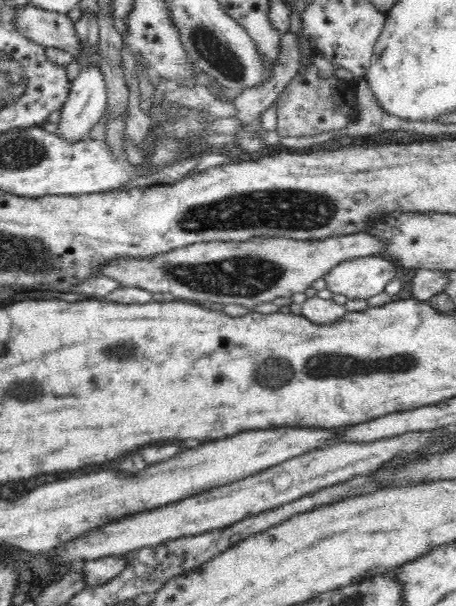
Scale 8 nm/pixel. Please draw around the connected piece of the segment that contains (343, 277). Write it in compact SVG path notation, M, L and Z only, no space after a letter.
M380 255L354 258L334 266L323 279L326 288L334 294L344 294L348 299L376 296L384 287L400 276L401 268Z

